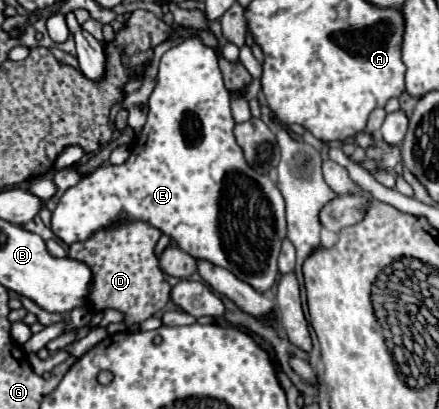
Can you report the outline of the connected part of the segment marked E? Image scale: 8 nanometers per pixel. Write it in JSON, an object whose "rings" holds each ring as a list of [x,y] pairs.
{"rings":[[[191,36],[187,38],[185,42],[169,48],[161,62],[159,62],[159,74],[157,74],[157,82],[155,82],[155,90],[153,94],[149,96],[149,112],[147,112],[147,122],[145,122],[145,128],[141,130],[141,134],[133,140],[131,144],[131,156],[125,164],[121,166],[111,166],[111,164],[105,164],[101,168],[97,168],[93,174],[89,176],[83,176],[79,180],[79,184],[75,184],[73,188],[69,188],[57,202],[57,208],[53,210],[51,214],[51,230],[53,234],[63,240],[65,244],[75,244],[75,242],[81,242],[81,240],[87,240],[87,236],[91,236],[93,232],[97,232],[99,228],[107,228],[111,222],[117,222],[117,218],[129,218],[129,220],[145,220],[149,222],[151,226],[159,228],[163,234],[169,234],[179,248],[183,248],[185,252],[189,252],[193,258],[203,258],[203,260],[209,260],[229,272],[233,272],[239,280],[251,284],[255,290],[259,292],[267,292],[271,290],[271,286],[275,284],[275,278],[277,278],[277,256],[279,256],[279,248],[281,248],[281,242],[285,240],[285,232],[287,232],[287,222],[285,222],[285,204],[283,204],[283,196],[279,192],[279,188],[269,180],[269,176],[265,174],[259,174],[255,172],[245,160],[243,160],[243,152],[241,148],[237,146],[235,142],[235,136],[233,136],[233,118],[231,118],[231,108],[229,108],[229,90],[225,88],[223,84],[223,78],[221,78],[221,70],[219,70],[219,64],[217,64],[217,52],[209,46],[205,46],[197,36]]]}

